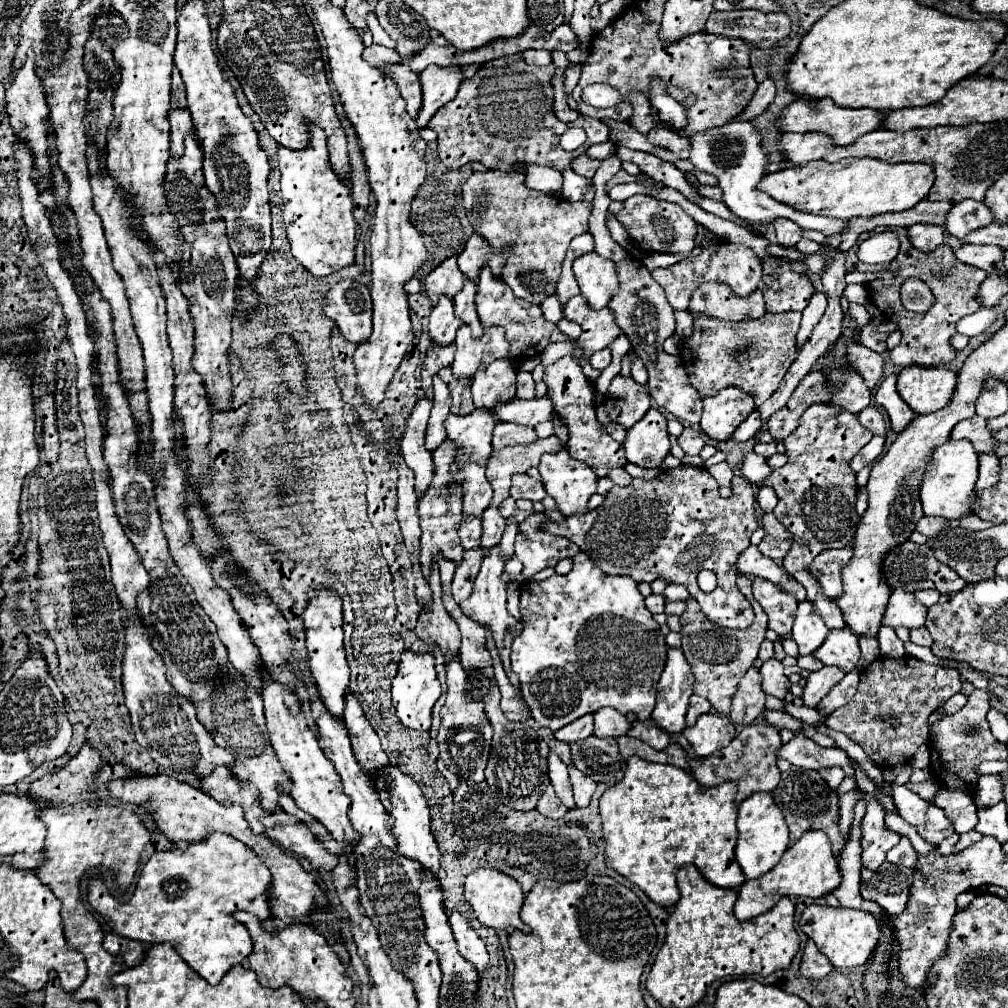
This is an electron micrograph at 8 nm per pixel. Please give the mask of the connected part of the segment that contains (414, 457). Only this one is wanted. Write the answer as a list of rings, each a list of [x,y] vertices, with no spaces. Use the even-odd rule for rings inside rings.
[[[420,398],[416,406],[412,408],[412,414],[406,420],[406,432],[400,442],[402,448],[402,458],[406,466],[416,474],[416,494],[424,494],[432,482],[434,474],[434,464],[432,464],[432,454],[424,448],[424,434],[426,434],[426,422],[430,416],[432,400]]]

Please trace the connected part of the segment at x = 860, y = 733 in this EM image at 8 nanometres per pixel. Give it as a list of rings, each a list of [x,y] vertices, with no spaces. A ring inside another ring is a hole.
[[[902,656],[898,660],[878,658],[860,672],[856,702],[848,702],[832,712],[826,726],[836,732],[844,732],[850,740],[860,744],[868,758],[880,768],[888,768],[898,762],[906,764],[914,752],[928,742],[928,716],[948,698],[958,694],[960,688],[962,680],[954,668],[926,664],[912,656]],[[886,716],[898,716],[900,726],[890,726],[890,722],[884,720]]]

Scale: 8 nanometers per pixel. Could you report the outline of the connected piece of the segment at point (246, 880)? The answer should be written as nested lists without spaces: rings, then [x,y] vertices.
[[[216,832],[216,834],[212,834],[210,838],[202,840],[202,842],[194,842],[194,844],[178,844],[176,848],[172,848],[172,850],[168,850],[168,852],[156,852],[156,854],[152,854],[152,858],[146,862],[146,866],[142,868],[142,872],[140,872],[140,876],[138,876],[136,892],[134,892],[134,896],[130,898],[128,904],[122,904],[122,902],[118,902],[112,894],[108,894],[108,890],[106,890],[102,878],[92,878],[90,888],[88,888],[88,902],[90,902],[90,906],[92,906],[100,916],[106,918],[108,926],[110,926],[116,934],[120,934],[120,936],[124,936],[124,938],[130,938],[130,940],[146,942],[146,944],[162,944],[162,942],[170,942],[170,944],[180,952],[180,956],[188,962],[188,966],[190,966],[194,972],[198,972],[208,984],[218,984],[218,982],[224,978],[224,974],[226,974],[232,966],[242,964],[242,962],[250,956],[250,952],[252,952],[252,940],[250,940],[250,934],[248,934],[248,930],[234,918],[234,912],[249,912],[256,915],[259,919],[262,919],[263,922],[272,918],[272,912],[270,912],[270,888],[272,888],[272,886],[270,886],[270,880],[272,880],[270,870],[264,866],[264,862],[262,862],[262,860],[260,860],[260,858],[258,858],[246,844],[234,840],[234,838],[228,836],[228,834],[220,834],[220,832]]]

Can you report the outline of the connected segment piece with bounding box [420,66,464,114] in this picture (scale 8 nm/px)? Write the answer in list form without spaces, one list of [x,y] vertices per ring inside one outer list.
[[[428,66],[422,70],[420,80],[434,80],[434,114],[446,102],[456,98],[460,82],[464,80],[460,72],[460,66]]]

